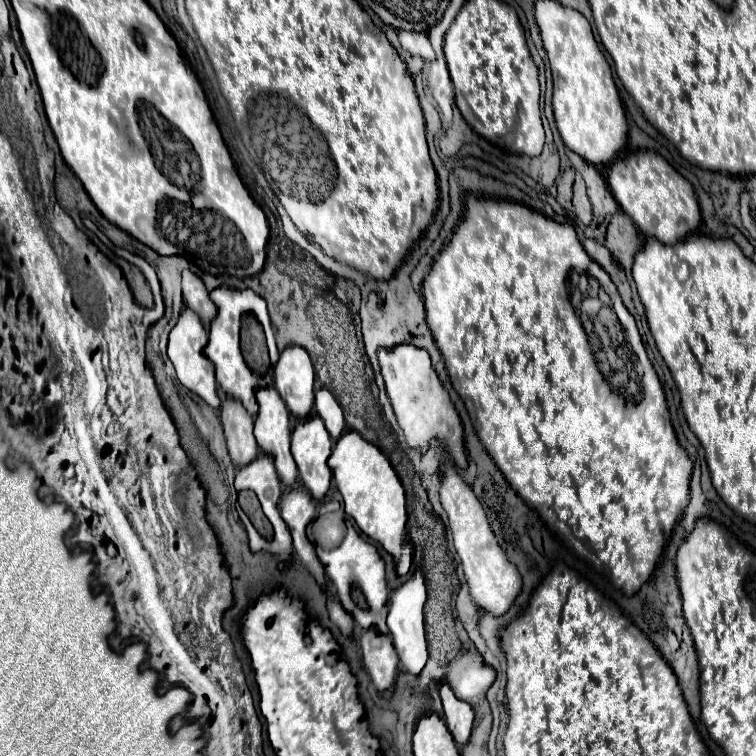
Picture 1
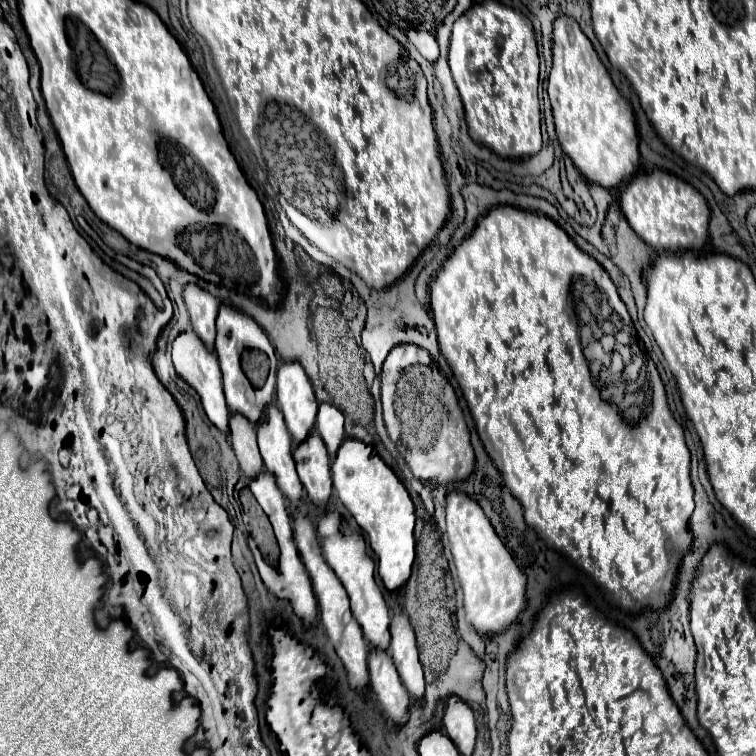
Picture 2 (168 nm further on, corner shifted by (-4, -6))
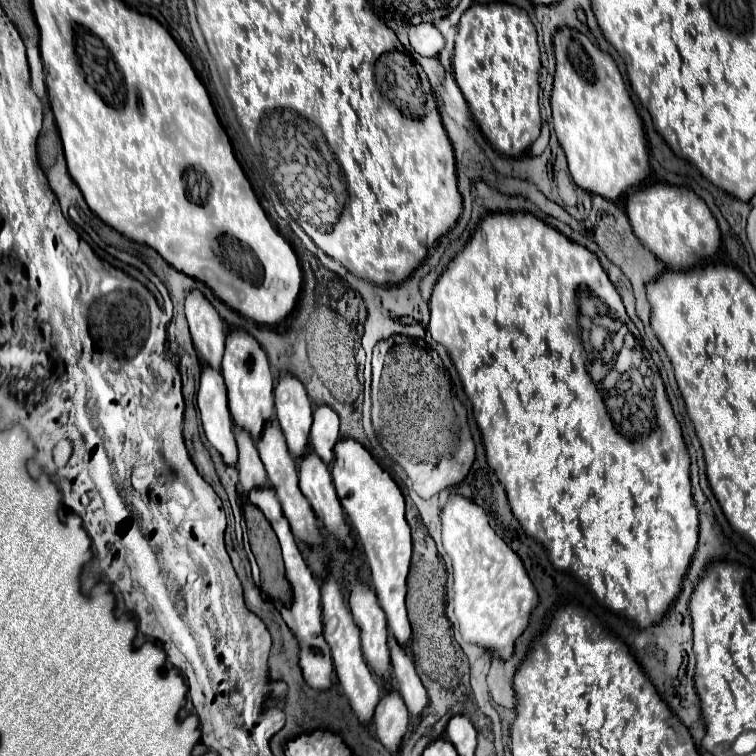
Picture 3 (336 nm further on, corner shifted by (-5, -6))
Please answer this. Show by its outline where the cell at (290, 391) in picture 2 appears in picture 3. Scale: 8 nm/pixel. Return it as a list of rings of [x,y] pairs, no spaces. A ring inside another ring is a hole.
[[[289,373],[275,385],[275,415],[291,455],[303,457],[309,449],[313,407],[303,383]]]

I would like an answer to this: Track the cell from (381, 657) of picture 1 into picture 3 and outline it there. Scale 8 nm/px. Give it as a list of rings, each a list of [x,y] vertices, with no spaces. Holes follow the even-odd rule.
[[[395,689],[385,691],[383,699],[379,701],[379,705],[375,709],[373,725],[375,725],[377,739],[383,743],[385,749],[389,749],[395,755],[399,751],[399,745],[409,727],[407,707]]]

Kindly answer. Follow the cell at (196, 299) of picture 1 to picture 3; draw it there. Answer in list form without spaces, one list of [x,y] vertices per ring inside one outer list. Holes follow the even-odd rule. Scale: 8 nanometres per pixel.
[[[197,289],[191,291],[185,299],[185,315],[199,359],[213,369],[221,369],[227,337],[225,323],[221,323],[221,317],[213,309],[213,305]]]

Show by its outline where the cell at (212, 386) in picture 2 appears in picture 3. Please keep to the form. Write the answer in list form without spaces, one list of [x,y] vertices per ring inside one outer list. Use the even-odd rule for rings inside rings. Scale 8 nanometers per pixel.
[[[203,367],[197,389],[197,409],[209,443],[221,453],[221,459],[227,465],[235,465],[237,445],[233,439],[233,423],[227,407],[225,383],[219,371]]]

